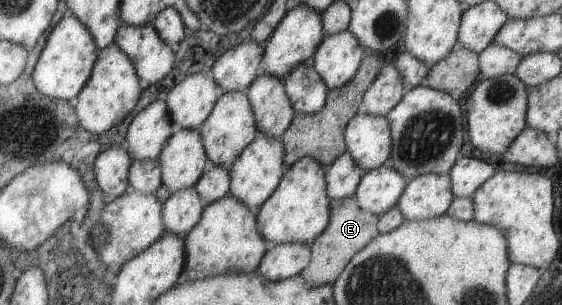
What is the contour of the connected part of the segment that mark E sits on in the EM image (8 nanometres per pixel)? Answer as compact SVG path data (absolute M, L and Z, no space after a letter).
M354 196L349 198L331 199L329 202L329 223L309 245L310 262L300 272L304 283L310 287L333 285L347 262L362 250L378 235L376 223L378 216L373 216L359 208Z

